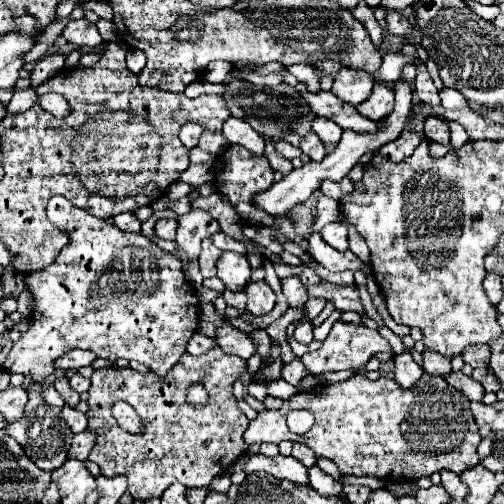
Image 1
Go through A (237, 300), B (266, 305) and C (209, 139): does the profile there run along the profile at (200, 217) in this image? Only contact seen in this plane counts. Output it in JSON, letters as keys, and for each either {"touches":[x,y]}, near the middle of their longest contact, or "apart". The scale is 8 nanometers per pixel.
{"A":"apart","B":"apart","C":"apart"}

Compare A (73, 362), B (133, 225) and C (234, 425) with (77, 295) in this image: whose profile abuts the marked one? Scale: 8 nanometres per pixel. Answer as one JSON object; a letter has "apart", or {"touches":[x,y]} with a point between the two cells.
{"A":{"touches":[73,349]},"B":{"touches":[122,229]},"C":{"touches":[167,371]}}

